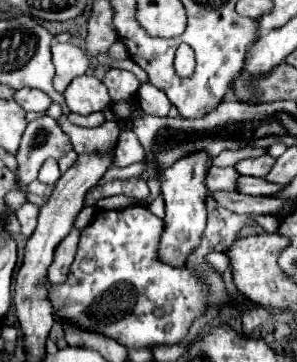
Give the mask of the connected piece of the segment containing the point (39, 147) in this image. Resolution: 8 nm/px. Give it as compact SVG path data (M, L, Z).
M45 114L29 122L17 152L19 182L31 184L47 158L61 158L69 148L69 138L61 134L61 128L57 128L57 122L51 116Z

